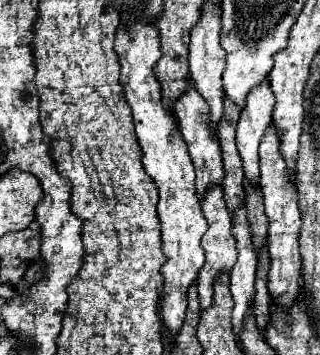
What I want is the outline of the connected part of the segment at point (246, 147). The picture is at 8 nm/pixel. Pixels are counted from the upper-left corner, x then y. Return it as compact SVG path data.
M266 81L250 93L246 101L246 109L240 113L238 129L236 129L236 147L242 157L244 177L250 181L254 189L258 189L258 145L264 137L266 129L272 123L272 109L274 109L274 95Z

